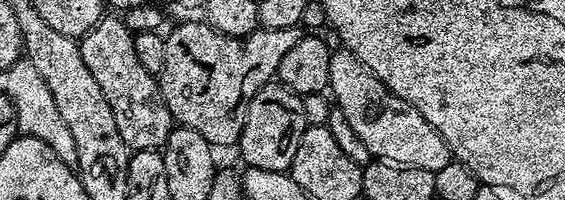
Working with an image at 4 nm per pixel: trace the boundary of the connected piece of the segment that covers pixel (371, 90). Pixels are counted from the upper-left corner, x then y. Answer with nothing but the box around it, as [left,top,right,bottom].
[328,51,451,173]

